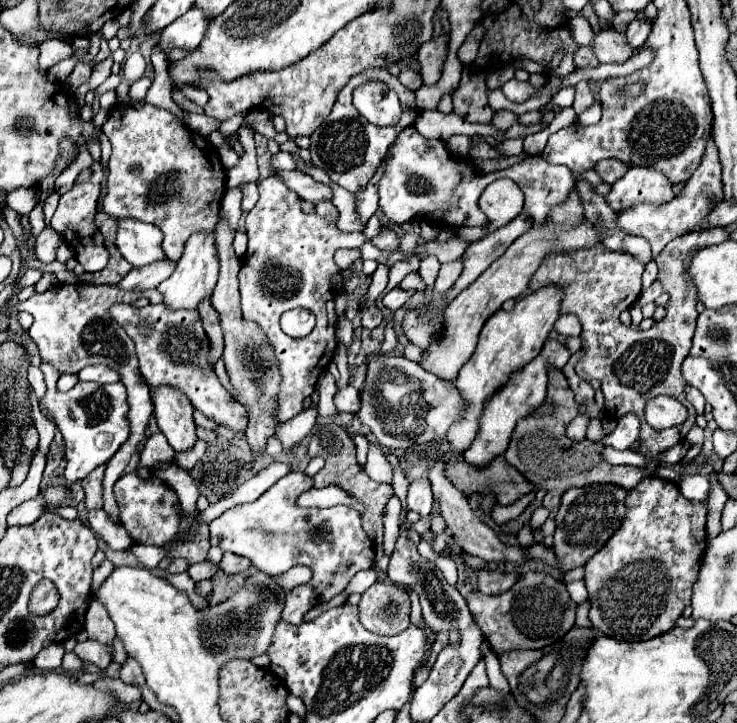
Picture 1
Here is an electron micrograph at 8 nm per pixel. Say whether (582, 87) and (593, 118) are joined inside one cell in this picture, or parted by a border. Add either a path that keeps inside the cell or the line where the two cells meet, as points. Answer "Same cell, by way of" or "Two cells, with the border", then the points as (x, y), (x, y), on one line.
Two cells, with the border (577, 116), (579, 114), (582, 114), (585, 110), (587, 110), (587, 108), (593, 106), (593, 104), (598, 99)

